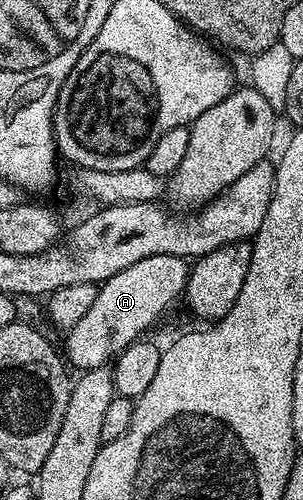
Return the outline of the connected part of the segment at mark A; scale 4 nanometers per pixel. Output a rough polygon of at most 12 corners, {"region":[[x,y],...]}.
{"region":[[145,256],[66,331],[76,371],[107,366],[187,288],[189,262]]}

